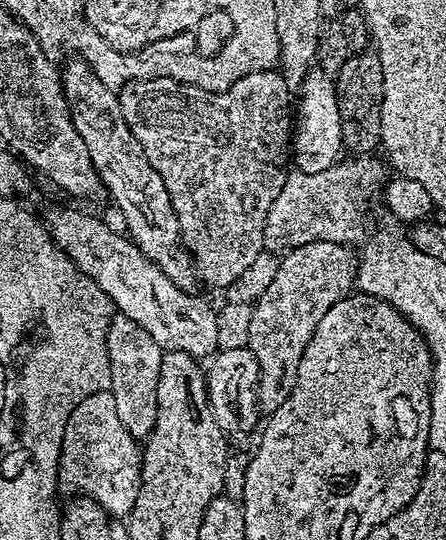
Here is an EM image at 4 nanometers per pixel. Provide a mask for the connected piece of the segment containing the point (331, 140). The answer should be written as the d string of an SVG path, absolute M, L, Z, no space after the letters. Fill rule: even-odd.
M314 72L307 73L302 81L300 93L302 95L296 98L296 117L292 122L292 141L288 150L292 155L292 166L295 171L320 173L326 168L332 168L344 154L335 79L330 76L317 78Z

